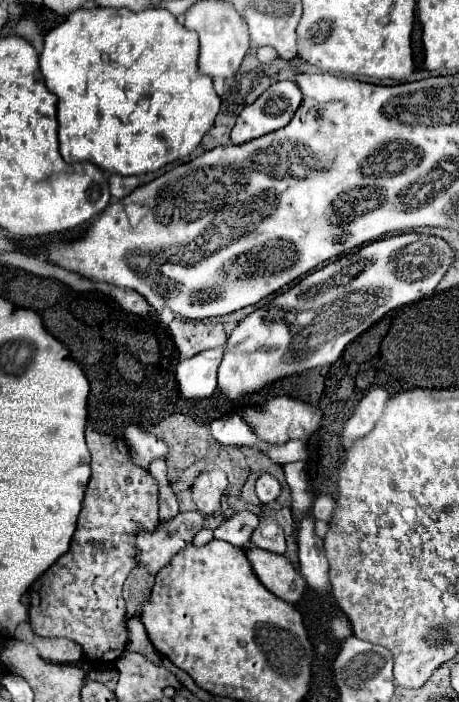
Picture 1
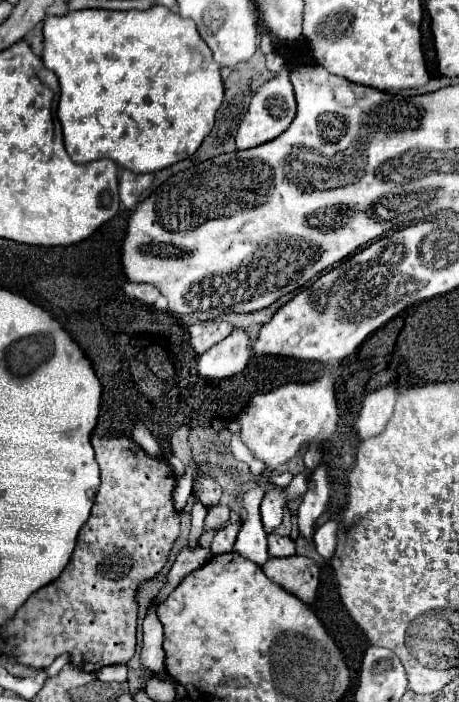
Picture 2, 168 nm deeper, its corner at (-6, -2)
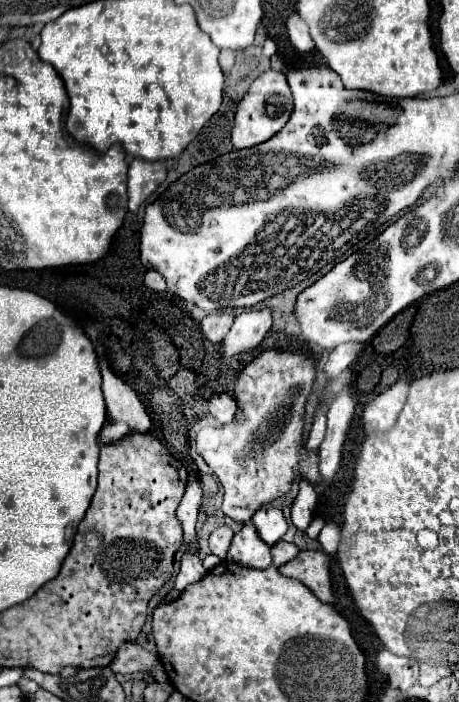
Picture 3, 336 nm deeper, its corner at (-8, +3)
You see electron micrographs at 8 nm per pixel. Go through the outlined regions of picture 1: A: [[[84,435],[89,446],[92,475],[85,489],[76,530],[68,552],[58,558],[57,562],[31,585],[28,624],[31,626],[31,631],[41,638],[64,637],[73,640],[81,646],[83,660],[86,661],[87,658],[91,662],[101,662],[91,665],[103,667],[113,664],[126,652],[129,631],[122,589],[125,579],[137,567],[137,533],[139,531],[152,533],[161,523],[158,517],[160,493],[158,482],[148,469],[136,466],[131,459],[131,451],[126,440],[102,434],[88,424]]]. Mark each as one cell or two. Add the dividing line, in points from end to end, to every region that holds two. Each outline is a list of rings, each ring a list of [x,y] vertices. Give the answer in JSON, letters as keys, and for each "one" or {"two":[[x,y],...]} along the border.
{"A":"one"}

